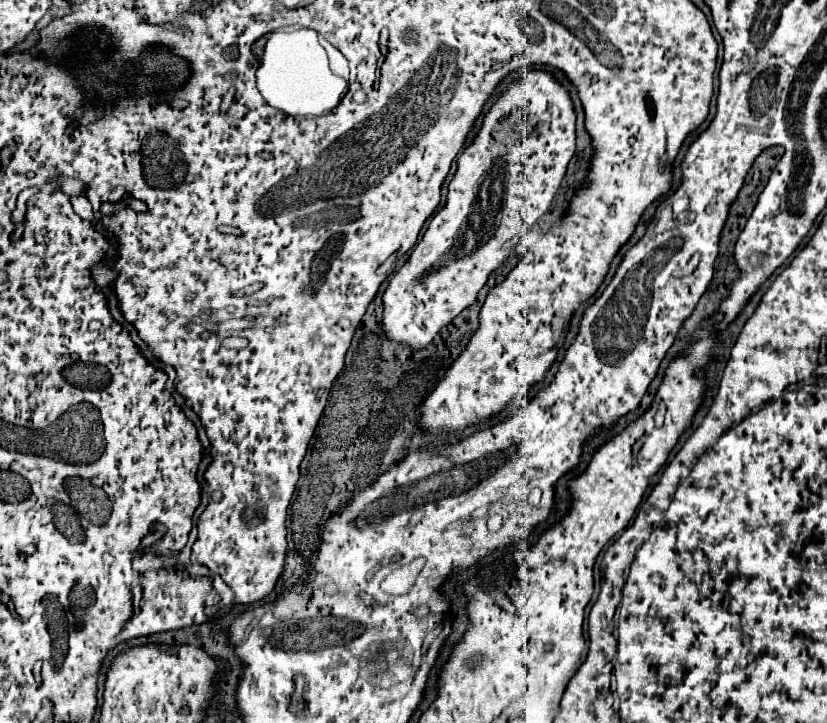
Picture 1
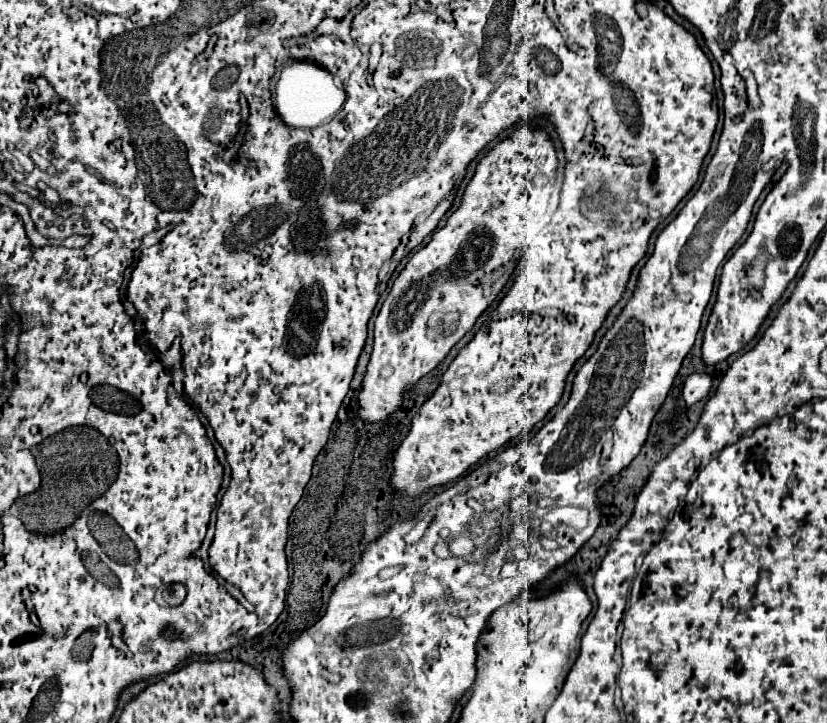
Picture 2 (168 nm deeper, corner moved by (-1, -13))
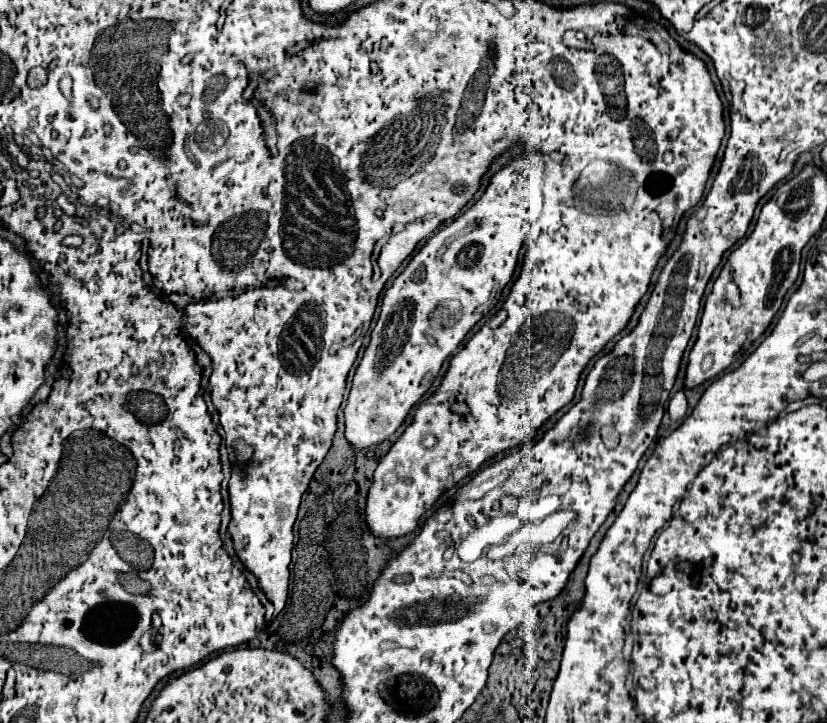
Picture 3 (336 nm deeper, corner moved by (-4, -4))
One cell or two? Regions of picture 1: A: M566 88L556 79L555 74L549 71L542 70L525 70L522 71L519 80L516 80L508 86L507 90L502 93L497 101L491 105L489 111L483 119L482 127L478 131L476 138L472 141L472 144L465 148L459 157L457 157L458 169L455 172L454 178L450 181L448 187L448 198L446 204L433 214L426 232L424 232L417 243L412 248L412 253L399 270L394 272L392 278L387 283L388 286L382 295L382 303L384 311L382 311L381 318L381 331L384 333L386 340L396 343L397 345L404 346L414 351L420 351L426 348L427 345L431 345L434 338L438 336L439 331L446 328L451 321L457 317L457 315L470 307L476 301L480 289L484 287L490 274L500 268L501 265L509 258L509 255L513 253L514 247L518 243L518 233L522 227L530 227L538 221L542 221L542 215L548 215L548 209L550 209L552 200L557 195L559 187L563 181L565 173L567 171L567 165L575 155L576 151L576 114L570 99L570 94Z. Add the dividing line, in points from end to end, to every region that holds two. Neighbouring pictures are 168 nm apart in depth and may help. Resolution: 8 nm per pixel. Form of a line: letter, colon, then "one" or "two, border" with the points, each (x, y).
A: one

